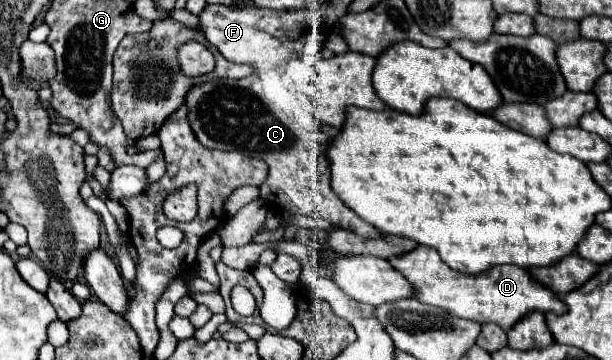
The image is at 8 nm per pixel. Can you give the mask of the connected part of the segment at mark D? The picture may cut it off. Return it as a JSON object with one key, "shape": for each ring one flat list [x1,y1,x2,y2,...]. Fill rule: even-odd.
{"shape":[[418,245,416,249,388,259,392,267,398,267,402,275,416,287,416,299,434,307,442,307,452,315,460,315,464,319,472,319,476,323,496,323,504,331,508,331,522,315,530,311,552,311,564,313,564,303,554,295,548,287,536,283,528,269,522,267,492,267,492,271,484,271,484,275,464,275,460,271,452,271,438,255,436,249]]}

